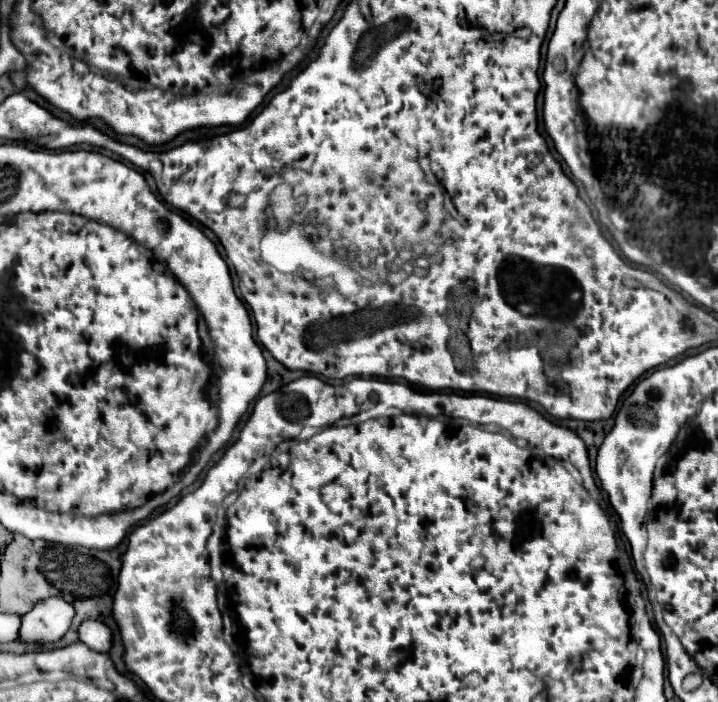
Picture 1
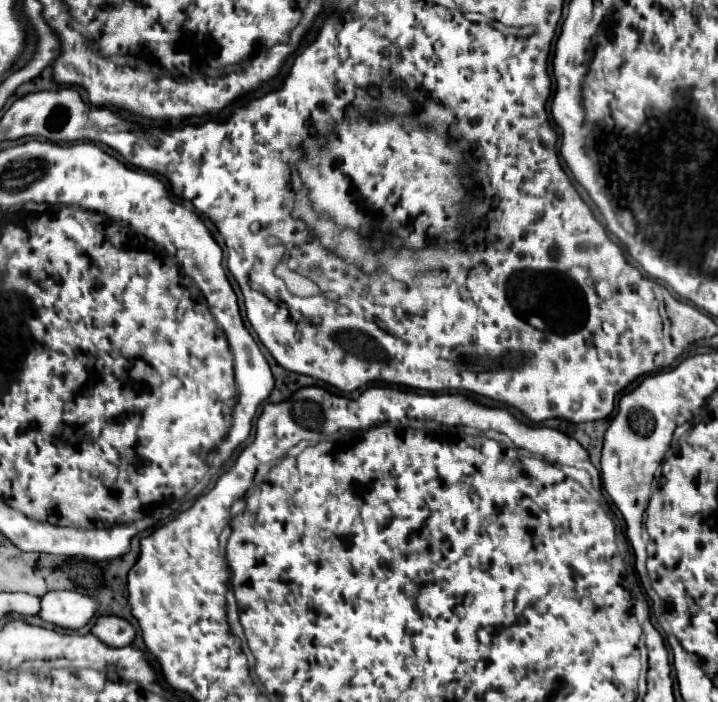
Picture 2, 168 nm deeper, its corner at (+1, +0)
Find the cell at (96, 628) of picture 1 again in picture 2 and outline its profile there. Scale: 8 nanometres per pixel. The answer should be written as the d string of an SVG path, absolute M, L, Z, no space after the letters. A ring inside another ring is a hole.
M100 616L92 628L92 632L108 646L122 648L132 644L136 636L136 628L118 616Z

